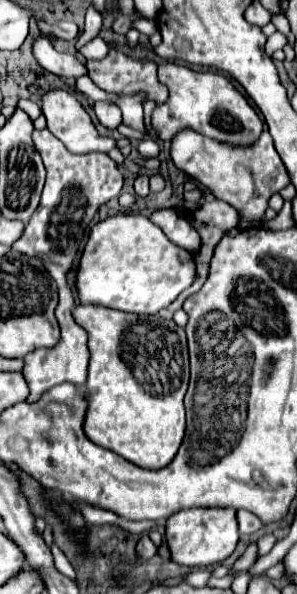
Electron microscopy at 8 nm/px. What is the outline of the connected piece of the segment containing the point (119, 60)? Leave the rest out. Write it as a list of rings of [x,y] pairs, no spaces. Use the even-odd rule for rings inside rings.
[[[109,42],[109,54],[103,60],[87,60],[87,68],[89,68],[91,80],[105,92],[119,94],[119,96],[121,94],[133,96],[143,92],[145,100],[153,100],[157,106],[167,100],[167,88],[157,78],[157,64],[145,58],[133,58],[131,54],[117,50],[115,42]]]

